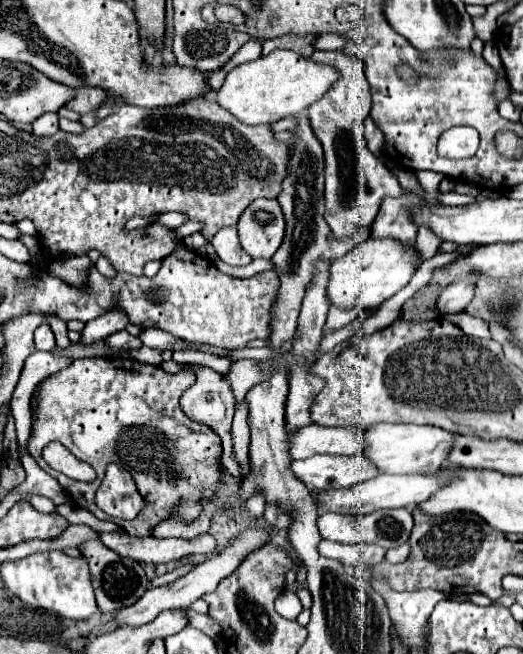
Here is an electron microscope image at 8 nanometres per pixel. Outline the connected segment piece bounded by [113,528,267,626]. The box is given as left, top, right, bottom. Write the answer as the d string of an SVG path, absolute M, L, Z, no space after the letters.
M249 528L249 530L243 530L223 552L219 554L213 554L211 558L207 558L205 562L197 564L187 576L175 580L173 584L167 584L167 586L159 586L159 588L149 588L133 606L127 606L123 610L117 610L113 614L113 622L117 626L141 626L141 624L147 624L147 622L153 622L153 618L157 614L161 614L163 610L179 610L179 608L189 608L195 600L199 600L203 594L207 594L209 590L215 590L217 584L229 576L231 572L235 572L239 568L239 564L247 558L247 554L251 554L253 550L261 548L263 544L267 542L267 532L261 530L261 528Z

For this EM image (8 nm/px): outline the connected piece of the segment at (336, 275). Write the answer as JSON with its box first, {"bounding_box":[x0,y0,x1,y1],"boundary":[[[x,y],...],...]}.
{"bounding_box":[327,240,419,312],"boundary":[[[365,240],[343,258],[335,260],[329,268],[329,284],[327,298],[331,306],[337,308],[357,308],[363,312],[373,312],[379,304],[389,300],[395,292],[399,292],[415,274],[419,258],[413,246],[403,246],[395,240]]]}

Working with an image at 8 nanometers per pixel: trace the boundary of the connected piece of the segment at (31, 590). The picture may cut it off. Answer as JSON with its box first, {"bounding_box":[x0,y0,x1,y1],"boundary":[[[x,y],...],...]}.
{"bounding_box":[1,550,99,620],"boundary":[[[61,550],[37,552],[21,560],[11,560],[1,564],[1,578],[9,594],[19,598],[31,608],[45,608],[67,620],[87,620],[93,612],[99,610],[91,586],[89,564],[85,558],[71,558]]]}

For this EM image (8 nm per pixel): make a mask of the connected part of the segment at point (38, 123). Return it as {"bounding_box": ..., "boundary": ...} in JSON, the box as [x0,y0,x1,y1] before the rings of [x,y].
{"bounding_box":[33,112,59,136],"boundary":[[[53,112],[53,114],[41,114],[41,118],[37,118],[33,122],[33,134],[37,136],[51,136],[59,130],[59,124],[57,124],[59,116]]]}

